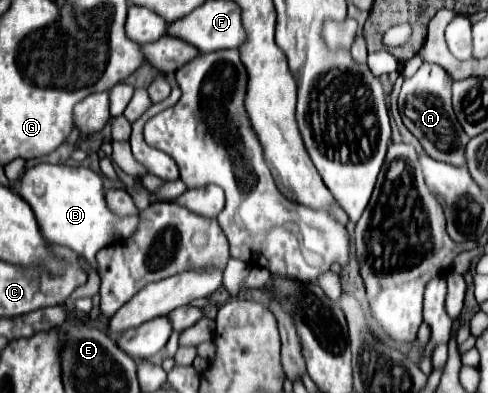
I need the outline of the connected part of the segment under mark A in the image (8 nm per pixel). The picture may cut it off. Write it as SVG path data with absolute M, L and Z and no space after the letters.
M424 63L412 77L404 77L398 109L408 131L422 143L424 151L436 159L456 167L466 167L466 145L470 137L460 127L450 101L452 77L444 69L436 69L432 63Z

